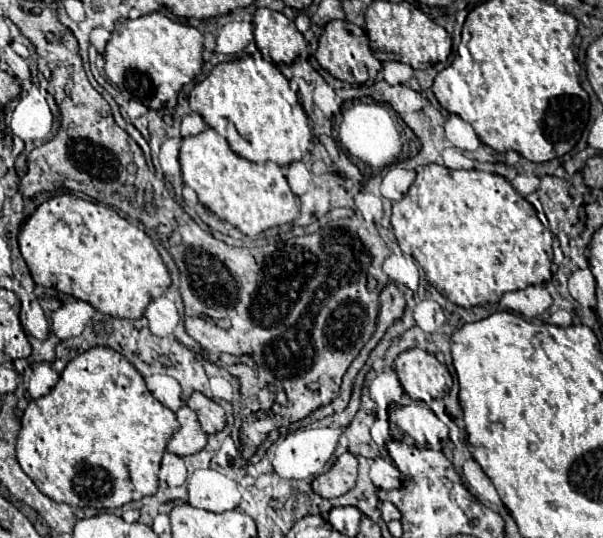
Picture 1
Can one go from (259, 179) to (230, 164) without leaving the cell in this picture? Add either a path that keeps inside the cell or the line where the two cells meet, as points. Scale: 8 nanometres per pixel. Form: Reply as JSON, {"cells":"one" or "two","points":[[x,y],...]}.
{"cells":"one","points":[[230,171]]}

